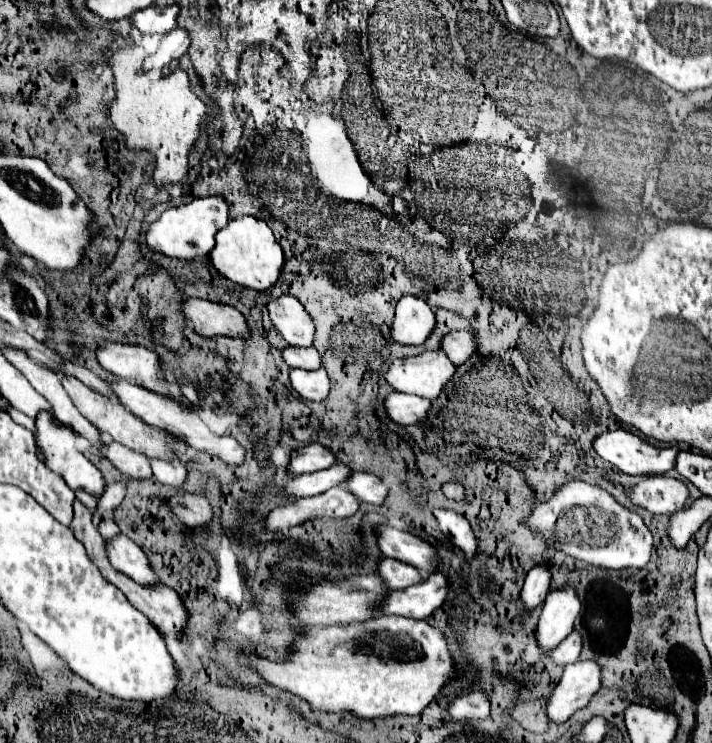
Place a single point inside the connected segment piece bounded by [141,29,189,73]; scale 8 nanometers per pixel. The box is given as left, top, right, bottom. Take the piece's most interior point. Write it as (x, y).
(175, 44)

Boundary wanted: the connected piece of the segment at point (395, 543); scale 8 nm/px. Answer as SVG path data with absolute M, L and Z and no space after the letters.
M379 525L375 527L375 537L377 537L377 547L385 557L409 563L421 571L429 571L429 573L435 571L437 553L419 535L389 525Z

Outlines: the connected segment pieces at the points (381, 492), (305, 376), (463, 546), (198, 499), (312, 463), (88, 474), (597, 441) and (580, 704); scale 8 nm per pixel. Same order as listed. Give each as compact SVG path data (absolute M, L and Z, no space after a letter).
M353 471L345 481L345 489L349 493L353 493L359 501L373 503L373 505L381 505L387 497L387 489L381 483L381 479L373 477L371 473Z
M319 367L315 371L305 369L291 369L289 373L291 387L309 401L323 401L329 393L329 377L325 375L325 369Z
M437 509L435 519L439 523L441 533L447 537L447 541L459 547L465 559L473 559L477 543L475 543L473 529L469 527L469 521L463 515L457 515L455 511L445 511L445 509Z
M177 493L167 501L167 507L171 513L185 523L187 527L197 527L203 523L209 523L213 519L211 505L203 495L191 495L191 493Z
M319 443L305 445L301 449L291 451L291 461L289 461L289 473L291 475L305 475L305 473L315 473L329 469L335 463L335 455L327 451Z
M39 413L37 417L37 443L41 445L43 453L45 453L45 465L49 469L53 469L57 475L65 477L65 483L71 487L71 489L85 489L87 493L95 495L95 497L101 497L103 495L103 489L105 489L105 483L103 483L103 475L101 471L75 447L75 435L71 429L65 429L65 427L57 427L51 417L47 413Z
M629 431L601 433L593 439L595 453L627 475L663 475L673 469L677 449L657 449Z
M577 661L567 665L559 685L547 699L547 719L565 723L575 711L587 707L589 699L601 687L601 667L595 661Z

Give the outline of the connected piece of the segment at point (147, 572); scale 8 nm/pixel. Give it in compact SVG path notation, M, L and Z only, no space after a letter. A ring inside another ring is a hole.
M119 533L111 539L105 539L105 549L107 549L109 563L117 571L125 573L127 577L135 579L141 585L157 583L157 577L149 565L149 559L145 557L145 553L141 553L141 547L133 543L127 535Z

